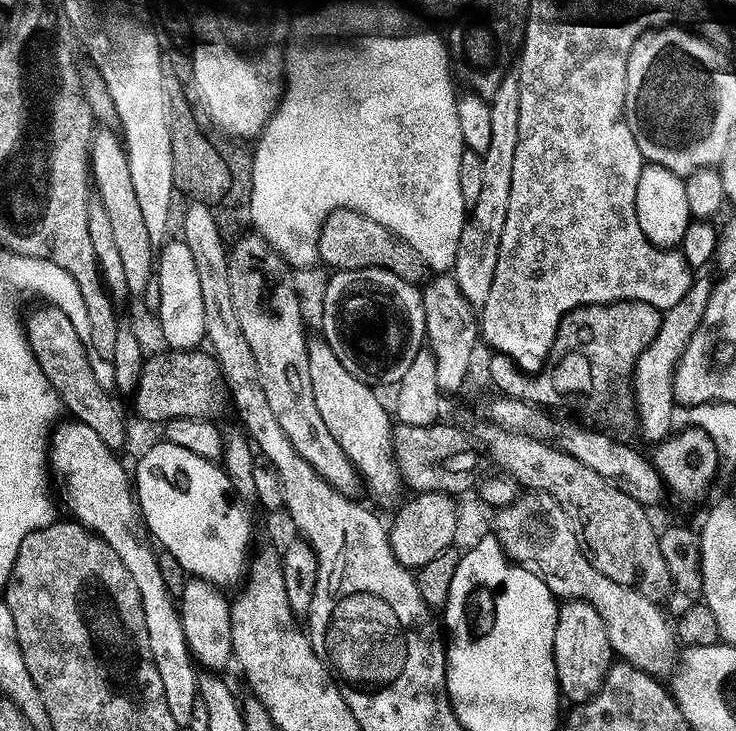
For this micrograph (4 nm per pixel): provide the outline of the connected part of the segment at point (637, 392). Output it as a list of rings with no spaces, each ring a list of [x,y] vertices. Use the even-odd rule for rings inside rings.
[[[709,267],[697,268],[694,272],[693,282],[684,298],[675,306],[663,313],[661,326],[654,342],[641,352],[632,373],[632,392],[635,401],[638,430],[643,436],[652,441],[652,444],[661,443],[671,433],[671,426],[676,410],[675,396],[673,394],[673,378],[675,367],[685,352],[686,346],[692,341],[694,331],[701,324],[705,316],[706,302],[712,293],[714,283],[710,278]]]

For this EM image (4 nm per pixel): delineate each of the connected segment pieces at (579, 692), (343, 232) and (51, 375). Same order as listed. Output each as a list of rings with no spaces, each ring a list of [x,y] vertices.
[[[568,598],[558,607],[558,626],[554,630],[554,666],[556,682],[560,685],[560,695],[565,701],[572,700],[573,705],[584,703],[602,686],[609,668],[614,663],[614,649],[608,637],[608,627],[600,611],[584,598]]]
[[[349,208],[334,210],[324,219],[320,227],[320,260],[329,264],[329,269],[342,271],[361,271],[376,267],[392,271],[399,278],[419,281],[419,276],[426,272],[420,256],[402,238],[398,238],[386,226],[366,218],[366,214]]]
[[[42,304],[39,306],[40,308],[32,311],[28,318],[27,316],[25,317],[24,329],[28,344],[31,346],[39,368],[44,374],[45,383],[54,388],[63,404],[71,413],[69,415],[75,421],[90,426],[109,449],[115,452],[123,451],[125,449],[125,422],[128,417],[127,410],[124,410],[120,399],[114,397],[111,391],[106,391],[98,384],[98,380],[95,379],[95,373],[91,368],[90,354],[87,345],[79,338],[72,324],[72,320],[70,320],[56,304]]]

